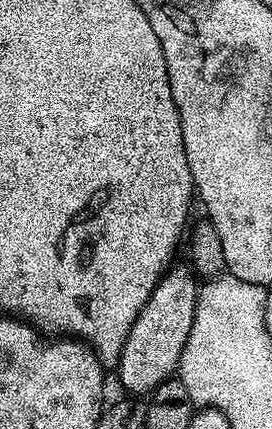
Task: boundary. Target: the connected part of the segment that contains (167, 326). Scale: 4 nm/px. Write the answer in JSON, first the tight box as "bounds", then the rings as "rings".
{"bounds":[116,262,200,398],"rings":[[[178,262],[166,269],[148,302],[144,302],[136,314],[136,322],[132,322],[128,330],[116,368],[119,382],[130,391],[127,393],[131,397],[142,398],[142,395],[153,393],[177,373],[180,354],[184,354],[184,342],[188,342],[188,334],[192,332],[192,318],[196,318],[196,298],[200,287],[195,273],[182,264]]]}

